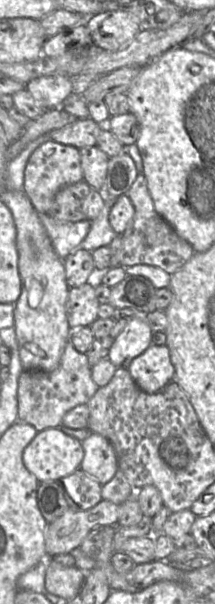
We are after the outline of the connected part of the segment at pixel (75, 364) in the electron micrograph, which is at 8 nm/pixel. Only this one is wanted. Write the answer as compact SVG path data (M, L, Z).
M67 341L59 366L50 372L24 370L18 379L18 421L32 425L37 432L62 425L63 416L72 408L87 404L98 390L92 379L91 367L85 353L78 352L70 341Z

